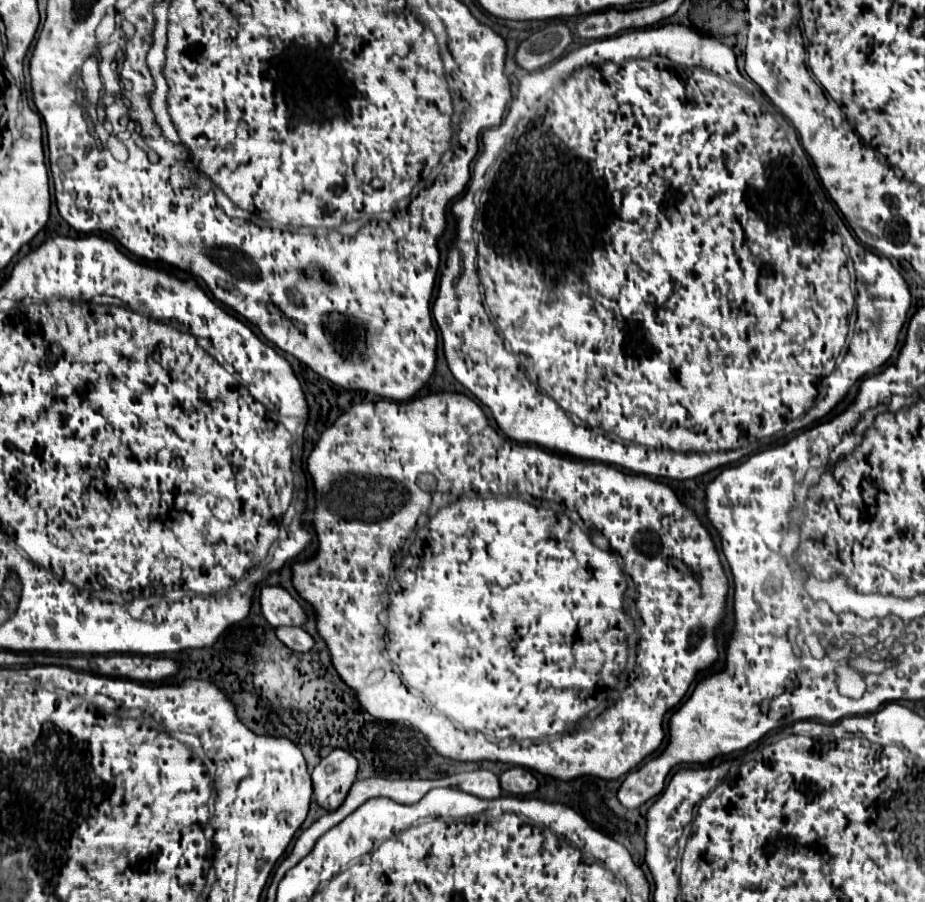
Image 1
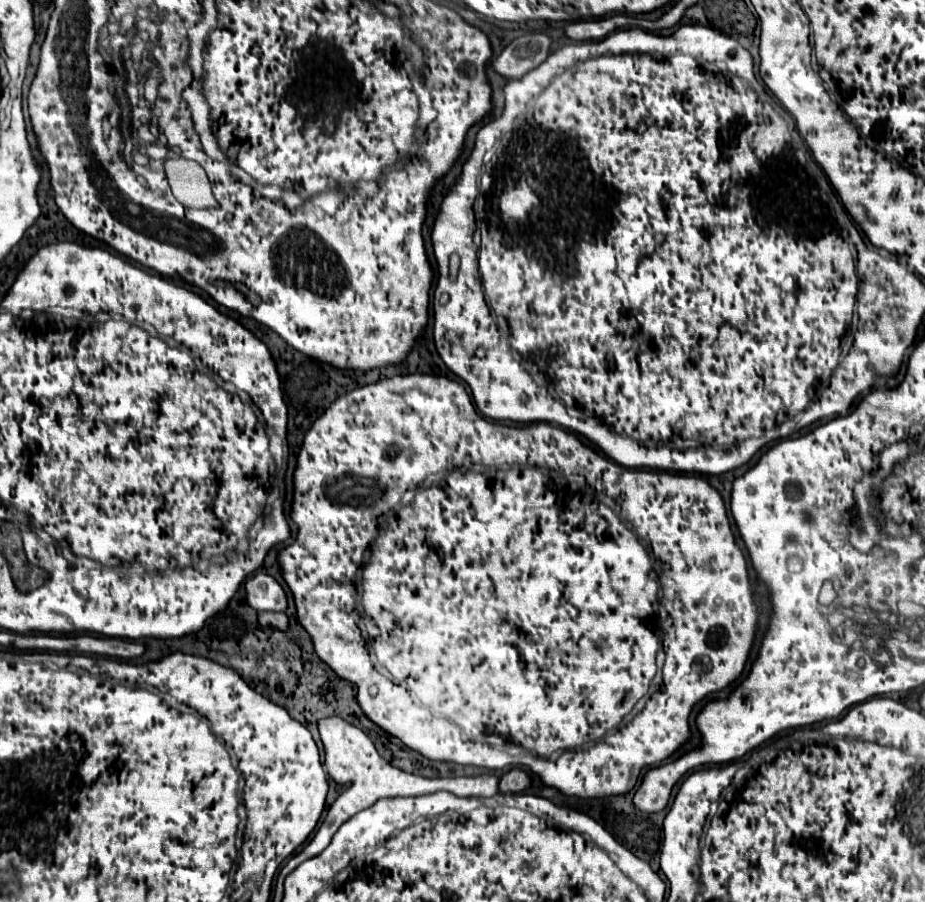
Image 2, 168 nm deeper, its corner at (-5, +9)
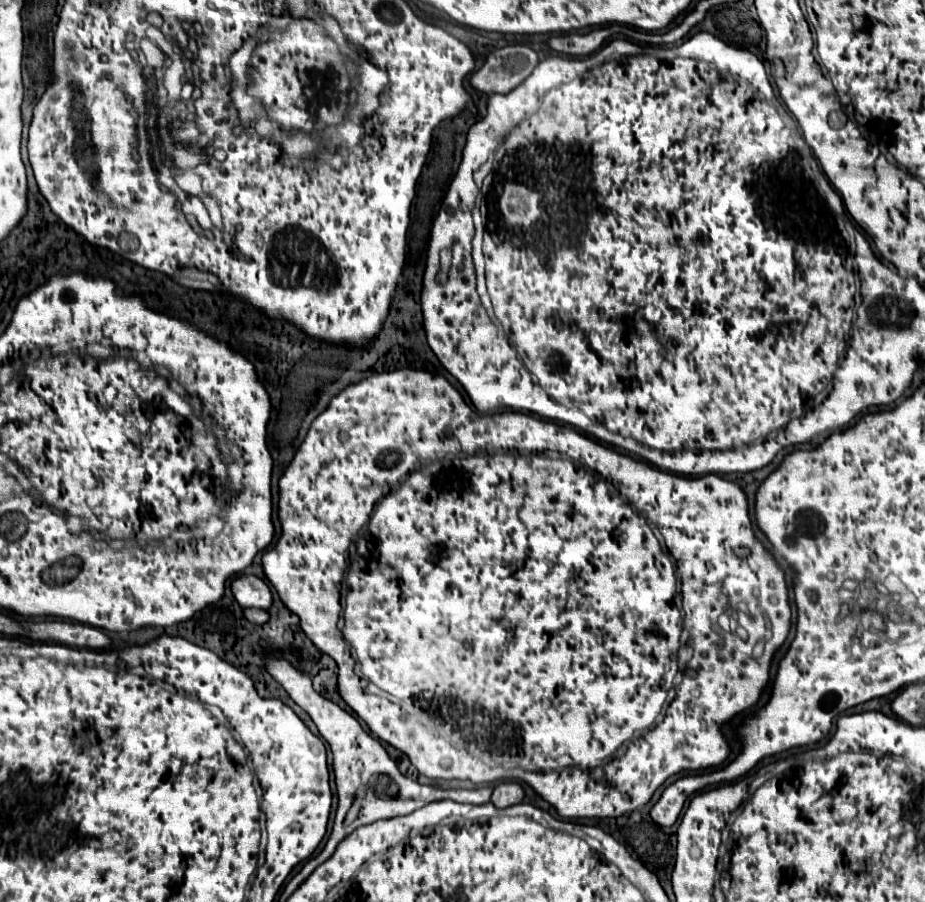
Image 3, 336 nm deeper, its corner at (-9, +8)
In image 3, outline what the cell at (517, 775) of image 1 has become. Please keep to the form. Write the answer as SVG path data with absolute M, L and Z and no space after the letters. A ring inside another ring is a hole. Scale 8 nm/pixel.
M499 782L495 788L493 788L493 796L491 796L491 802L497 806L497 808L507 808L507 806L513 806L513 804L519 804L523 800L525 792L521 788L519 782Z

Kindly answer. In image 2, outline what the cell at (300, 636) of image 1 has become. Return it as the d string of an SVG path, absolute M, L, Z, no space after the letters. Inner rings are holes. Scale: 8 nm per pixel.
M261 611L259 615L257 615L257 619L259 619L259 623L263 625L263 627L271 627L271 629L287 629L287 625L289 625L289 621L287 621L287 615L285 613L273 613L273 611Z

